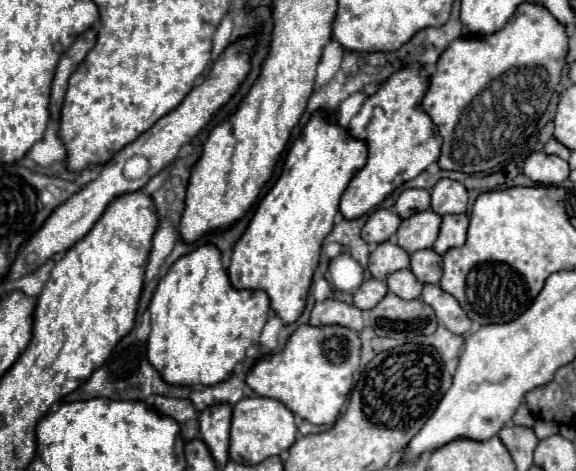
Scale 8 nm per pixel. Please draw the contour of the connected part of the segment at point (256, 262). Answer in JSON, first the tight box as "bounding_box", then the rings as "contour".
{"bounding_box":[227,113,367,325],"contour":[[[315,113],[313,119],[305,125],[301,137],[295,139],[295,143],[291,145],[287,157],[285,157],[283,173],[279,175],[277,183],[261,199],[249,227],[245,229],[243,237],[237,241],[237,245],[233,247],[231,265],[227,271],[231,285],[235,289],[265,291],[269,295],[271,309],[283,321],[283,325],[295,323],[299,319],[299,315],[303,313],[311,277],[319,263],[323,239],[331,233],[333,219],[339,211],[339,199],[341,199],[343,191],[347,189],[349,181],[353,179],[353,175],[357,175],[357,171],[361,171],[365,161],[367,161],[367,147],[363,141],[353,139],[347,129],[339,127],[335,121],[331,121],[323,113]]]}

